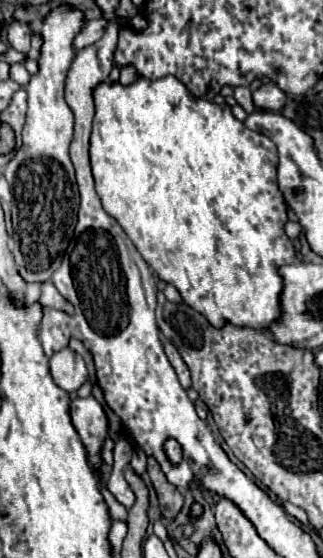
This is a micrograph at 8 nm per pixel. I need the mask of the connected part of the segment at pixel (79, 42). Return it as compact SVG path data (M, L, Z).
M104 19L88 21L88 23L82 27L82 31L74 37L72 47L74 47L74 49L84 49L84 47L96 43L96 41L102 37L102 33L104 33L104 25L106 25Z

